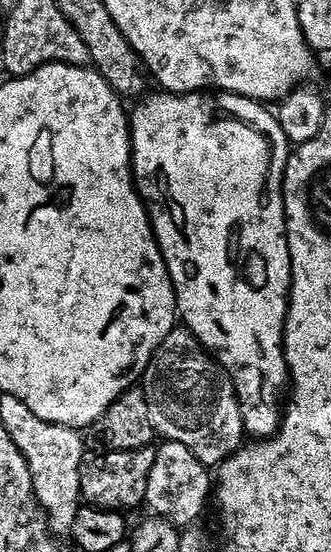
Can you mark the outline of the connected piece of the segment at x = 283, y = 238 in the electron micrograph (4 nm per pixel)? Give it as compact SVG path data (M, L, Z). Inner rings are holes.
M159 89L156 92L156 95L144 94L136 102L140 103L129 111L131 177L135 180L135 190L139 192L139 198L143 200L147 215L151 218L151 228L175 290L175 305L182 326L191 332L192 337L203 346L204 351L231 378L241 409L244 432L251 437L270 437L279 430L281 400L285 395L284 388L289 383L287 362L283 356L283 322L287 316L287 294L291 292L291 258L287 244L287 218L283 212L283 170L287 164L289 144L285 133L281 133L278 118L272 112L270 115L263 108L266 106L262 102L246 99L243 95L233 95L229 91L219 91L218 94L208 93L206 90L172 93Z

